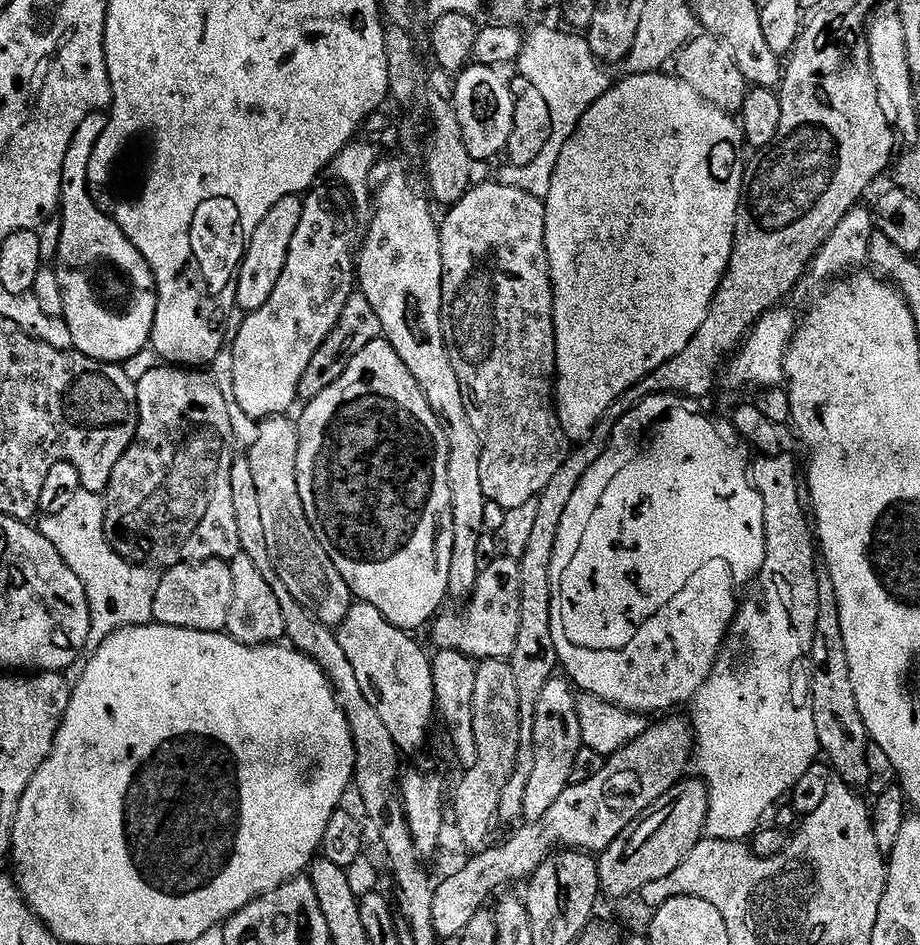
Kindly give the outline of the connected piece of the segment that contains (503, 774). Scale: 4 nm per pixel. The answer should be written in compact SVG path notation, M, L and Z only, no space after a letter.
M508 660L479 661L474 678L474 742L478 742L478 758L474 758L474 766L467 768L463 773L464 781L456 788L456 828L460 831L461 842L469 850L483 849L489 843L488 835L492 832L492 823L497 823L502 793L514 772L521 727L517 679L514 678L511 663Z

